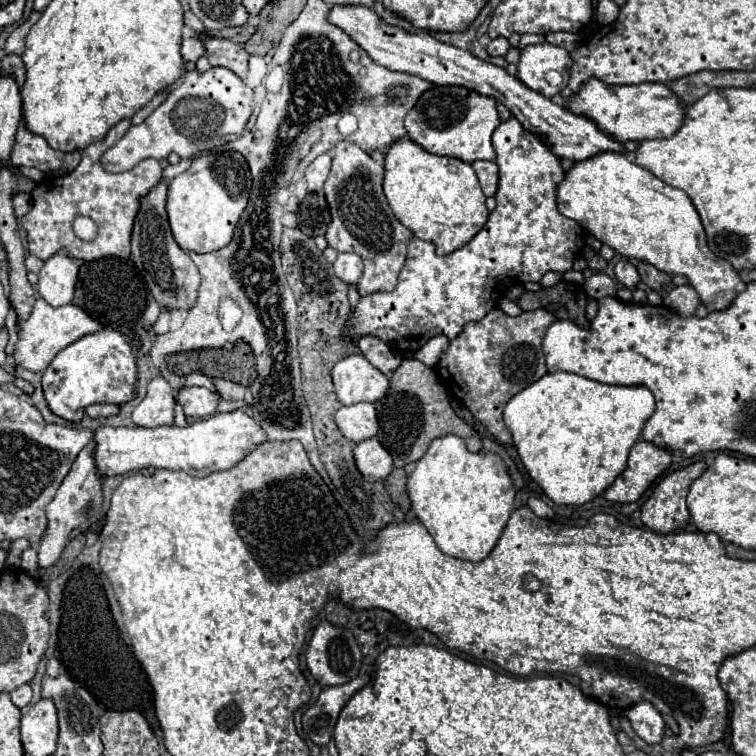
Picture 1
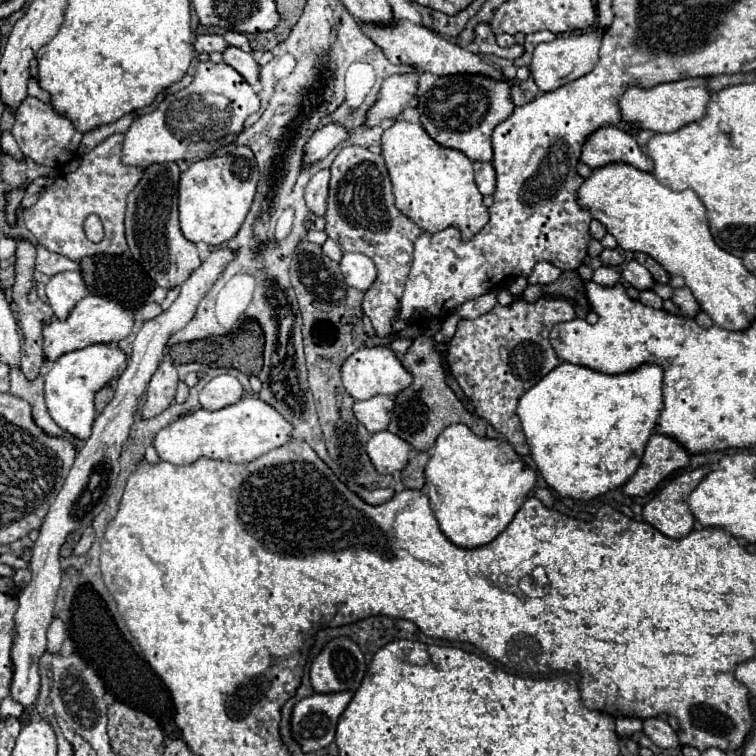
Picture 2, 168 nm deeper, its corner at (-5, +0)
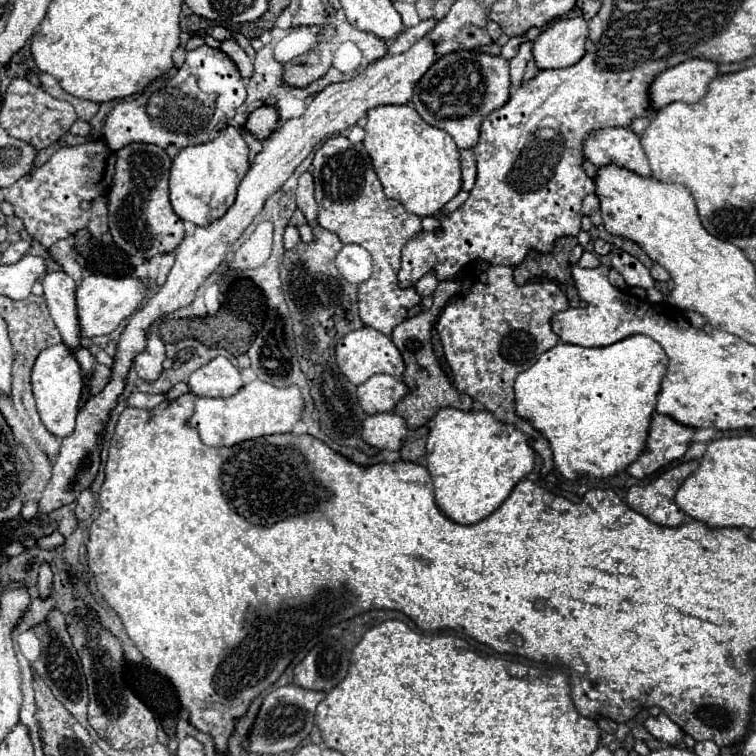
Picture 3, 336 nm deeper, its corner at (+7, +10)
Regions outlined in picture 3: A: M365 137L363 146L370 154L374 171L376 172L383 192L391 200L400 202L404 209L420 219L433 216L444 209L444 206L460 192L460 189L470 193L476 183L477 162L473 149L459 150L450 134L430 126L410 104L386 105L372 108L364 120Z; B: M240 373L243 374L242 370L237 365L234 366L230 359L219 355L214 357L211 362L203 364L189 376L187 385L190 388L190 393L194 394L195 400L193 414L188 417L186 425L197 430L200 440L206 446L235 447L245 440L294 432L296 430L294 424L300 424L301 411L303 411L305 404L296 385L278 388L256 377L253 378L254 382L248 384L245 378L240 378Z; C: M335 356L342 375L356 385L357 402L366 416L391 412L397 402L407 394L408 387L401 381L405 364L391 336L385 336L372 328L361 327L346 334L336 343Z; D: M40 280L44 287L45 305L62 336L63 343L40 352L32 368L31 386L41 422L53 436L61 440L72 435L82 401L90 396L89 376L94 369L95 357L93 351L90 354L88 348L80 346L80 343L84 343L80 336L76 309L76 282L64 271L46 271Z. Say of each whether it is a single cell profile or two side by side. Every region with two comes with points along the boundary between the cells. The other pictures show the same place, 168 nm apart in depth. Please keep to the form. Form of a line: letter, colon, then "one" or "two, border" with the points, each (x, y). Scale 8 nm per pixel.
A: two, border (461, 151), (459, 153), (459, 161), (462, 188)
B: two, border (245, 381), (229, 396), (195, 397)
C: two, border (400, 379), (387, 373), (375, 373), (356, 386)
D: two, border (63, 343), (74, 352), (81, 368), (84, 379), (82, 389), (84, 397)

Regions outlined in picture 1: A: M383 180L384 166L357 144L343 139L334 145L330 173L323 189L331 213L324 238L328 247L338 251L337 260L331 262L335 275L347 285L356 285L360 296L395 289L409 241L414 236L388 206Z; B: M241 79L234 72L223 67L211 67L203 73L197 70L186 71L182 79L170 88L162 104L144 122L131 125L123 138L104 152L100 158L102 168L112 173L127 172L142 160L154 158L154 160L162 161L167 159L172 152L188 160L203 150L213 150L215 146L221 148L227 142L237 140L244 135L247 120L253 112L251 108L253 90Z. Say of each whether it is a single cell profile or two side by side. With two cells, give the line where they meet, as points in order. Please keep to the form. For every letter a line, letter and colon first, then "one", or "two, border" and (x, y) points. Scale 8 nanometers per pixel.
A: two, border (338, 253), (341, 251), (354, 251), (362, 260), (363, 271), (356, 285)
B: one

